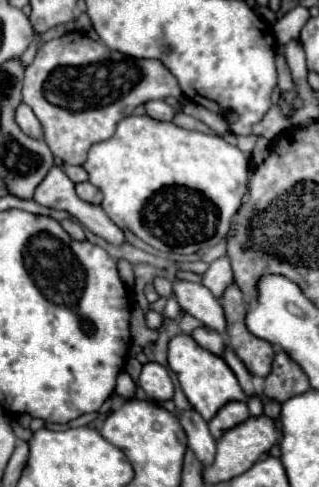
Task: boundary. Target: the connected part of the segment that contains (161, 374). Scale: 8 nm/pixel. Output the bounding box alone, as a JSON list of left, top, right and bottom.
[138,361,174,401]

